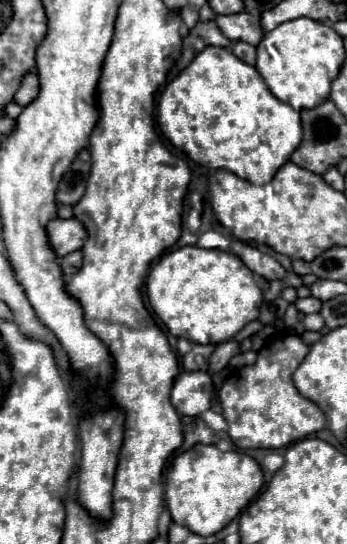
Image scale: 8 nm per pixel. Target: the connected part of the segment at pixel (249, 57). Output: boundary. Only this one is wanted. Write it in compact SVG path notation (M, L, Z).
M236 41L236 43L232 45L232 53L234 53L238 59L242 59L244 63L248 63L248 65L254 65L254 63L256 63L256 47L252 47L252 45L244 43L244 41Z

